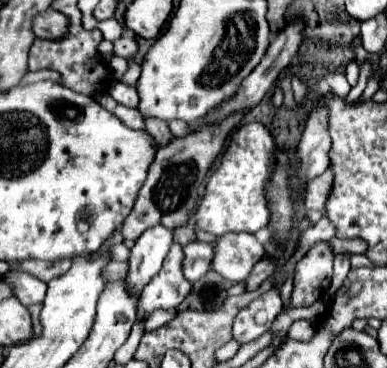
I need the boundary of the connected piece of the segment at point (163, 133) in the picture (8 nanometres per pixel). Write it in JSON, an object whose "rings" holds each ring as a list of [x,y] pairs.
{"rings":[[[145,120],[145,126],[147,126],[147,132],[155,138],[155,142],[159,146],[167,146],[171,140],[173,140],[173,134],[169,130],[169,126],[165,122],[157,122],[157,120]]]}

